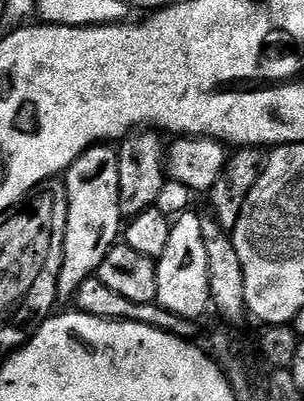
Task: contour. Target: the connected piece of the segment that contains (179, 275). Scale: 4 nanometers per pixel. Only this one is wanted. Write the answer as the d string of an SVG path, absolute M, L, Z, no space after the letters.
M184 213L174 220L165 253L157 260L158 306L180 315L182 319L199 321L212 306L209 289L209 257L203 240L203 219Z

